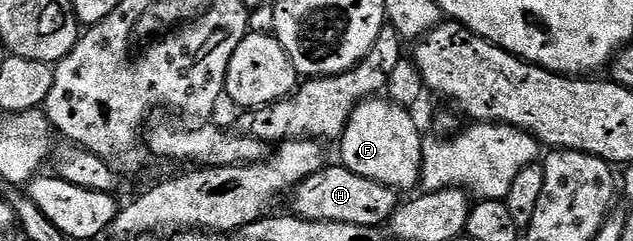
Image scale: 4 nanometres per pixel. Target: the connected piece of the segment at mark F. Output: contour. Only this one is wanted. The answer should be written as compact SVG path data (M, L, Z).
M372 98L364 100L353 110L349 122L345 126L341 139L338 141L339 156L342 167L353 170L361 178L369 178L373 182L381 182L387 188L394 188L400 193L410 188L420 187L422 174L422 140L424 133L419 132L419 124L411 117L412 113L399 104L386 98Z

